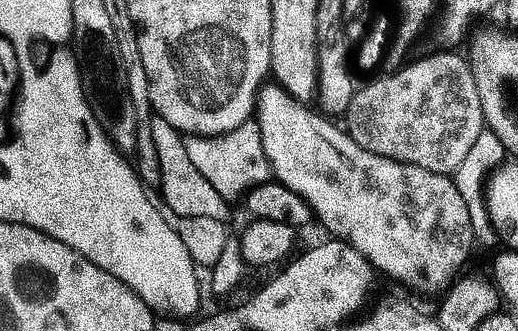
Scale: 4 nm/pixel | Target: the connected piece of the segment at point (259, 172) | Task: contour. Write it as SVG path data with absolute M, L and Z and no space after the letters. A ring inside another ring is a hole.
M252 119L246 122L243 127L239 127L222 137L186 136L185 146L187 147L187 156L195 161L195 171L198 175L217 173L220 171L221 165L229 165L229 173L233 177L216 177L214 174L209 177L211 187L215 187L215 191L219 191L222 195L230 195L229 193L245 195L256 189L258 185L270 184L271 166L269 156L263 147L261 127L256 120ZM201 157L209 157L210 165L203 161Z

